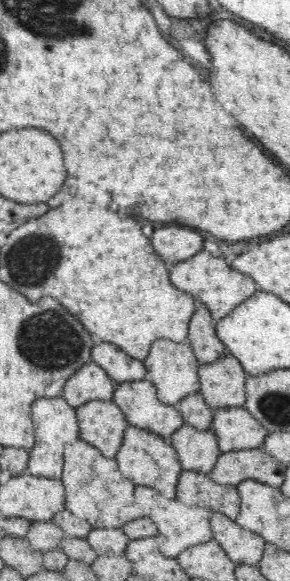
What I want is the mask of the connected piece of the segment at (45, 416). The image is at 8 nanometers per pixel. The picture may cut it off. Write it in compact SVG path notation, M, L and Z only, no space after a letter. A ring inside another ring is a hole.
M62 396L35 399L31 403L32 420L35 426L35 443L29 449L29 463L27 473L42 478L57 479L61 476L64 463L63 451L68 443L79 439L79 426L77 412Z

